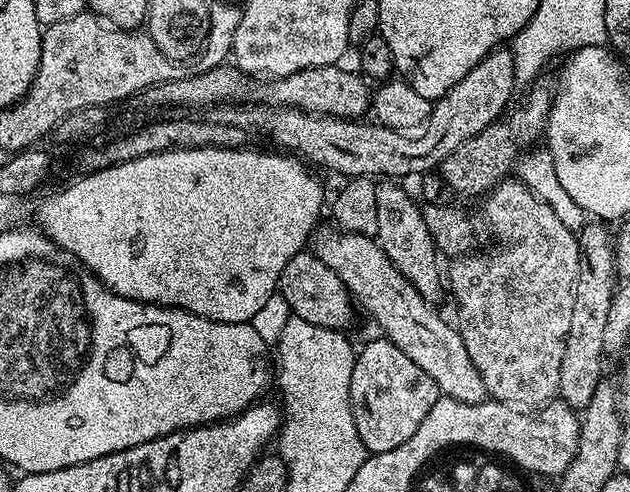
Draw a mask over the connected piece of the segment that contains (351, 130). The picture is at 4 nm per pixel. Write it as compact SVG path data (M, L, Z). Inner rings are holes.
M498 46L475 65L471 74L463 78L463 82L459 82L445 96L435 101L424 128L416 134L391 130L376 122L361 124L365 122L339 116L319 116L316 112L277 108L273 104L260 102L219 104L208 109L207 119L227 126L239 126L247 134L258 132L261 136L270 136L271 139L286 144L289 147L286 149L300 154L310 165L326 164L327 167L342 172L342 177L345 178L417 178L434 171L441 165L443 158L447 158L451 150L459 150L459 146L463 146L467 138L475 138L475 134L487 130L487 126L502 119L510 107L509 99L516 88L515 64L510 49Z

